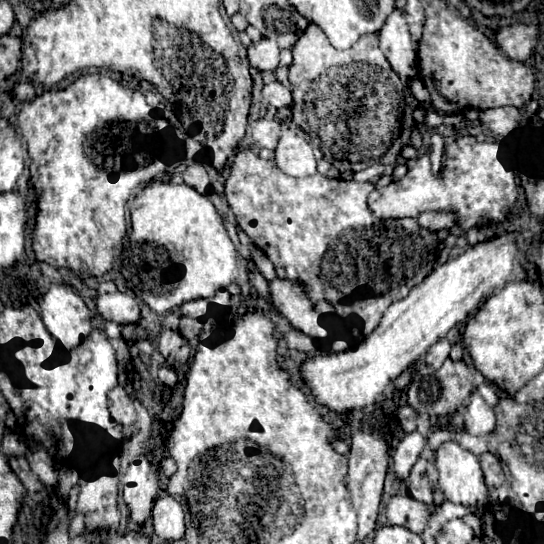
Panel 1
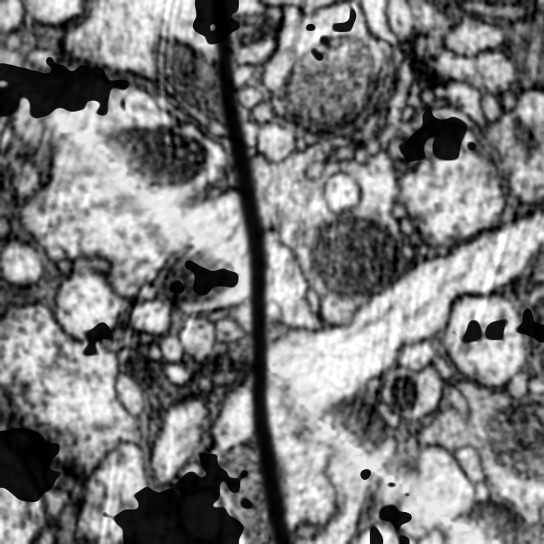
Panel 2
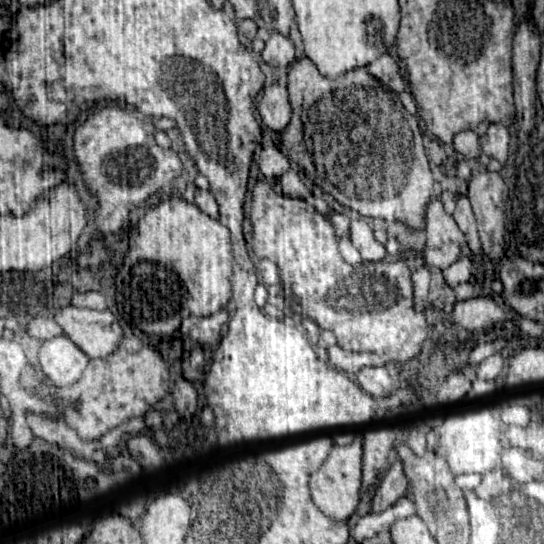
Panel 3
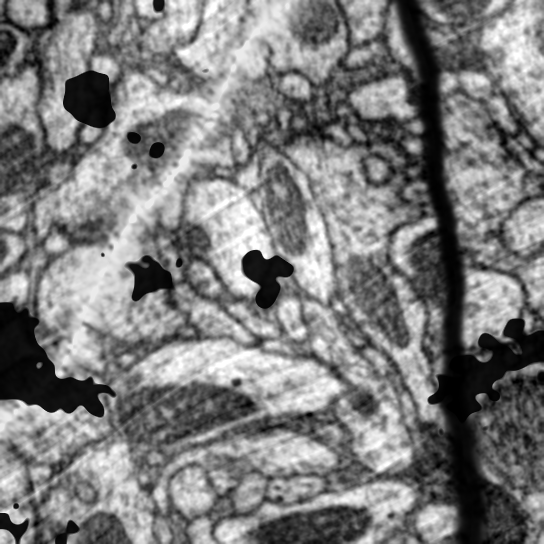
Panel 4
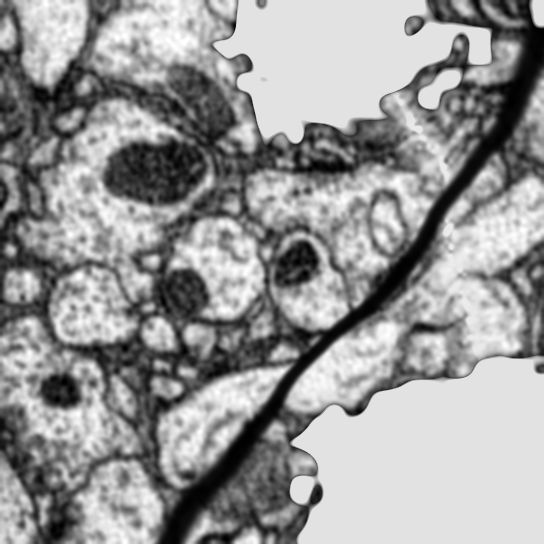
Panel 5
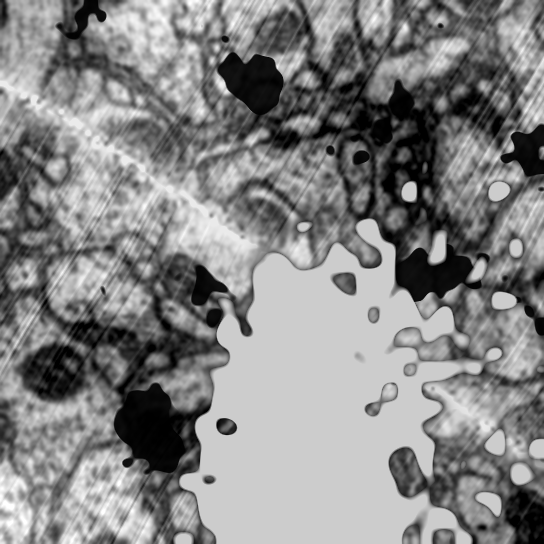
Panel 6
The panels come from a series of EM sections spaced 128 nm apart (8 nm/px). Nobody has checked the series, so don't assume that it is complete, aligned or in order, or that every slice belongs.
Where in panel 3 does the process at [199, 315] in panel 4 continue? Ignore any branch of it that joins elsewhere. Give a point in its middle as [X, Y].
[98, 332]

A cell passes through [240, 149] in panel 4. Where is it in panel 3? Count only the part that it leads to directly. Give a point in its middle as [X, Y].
[204, 200]

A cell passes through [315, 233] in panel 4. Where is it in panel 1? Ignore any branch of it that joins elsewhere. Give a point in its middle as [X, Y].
[289, 295]

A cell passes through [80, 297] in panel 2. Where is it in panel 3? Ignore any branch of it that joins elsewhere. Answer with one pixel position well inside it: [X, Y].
[62, 361]

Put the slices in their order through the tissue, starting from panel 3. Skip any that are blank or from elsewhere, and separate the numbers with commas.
3, 1, 2, 5, 6, 4

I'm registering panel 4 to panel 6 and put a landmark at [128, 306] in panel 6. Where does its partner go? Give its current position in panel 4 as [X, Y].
[125, 296]

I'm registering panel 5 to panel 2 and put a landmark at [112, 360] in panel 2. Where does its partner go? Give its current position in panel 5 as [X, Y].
[111, 376]

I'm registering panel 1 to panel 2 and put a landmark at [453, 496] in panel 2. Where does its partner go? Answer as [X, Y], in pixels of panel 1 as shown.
[467, 496]

